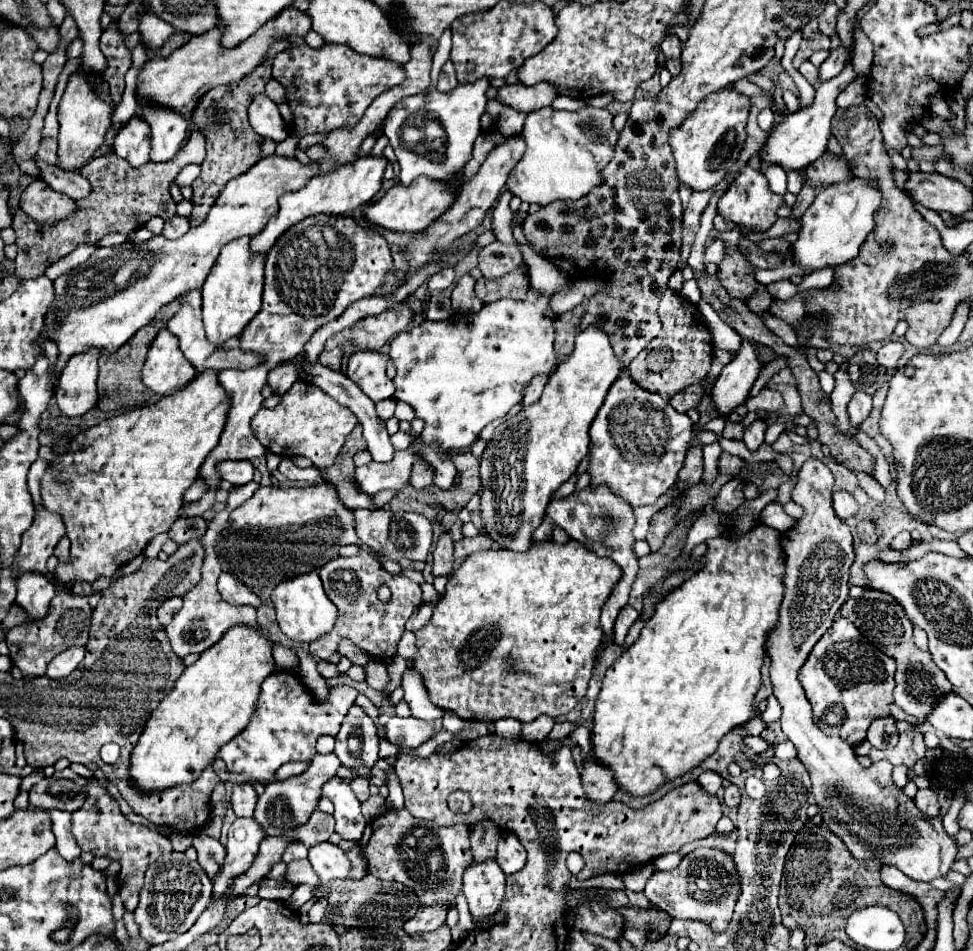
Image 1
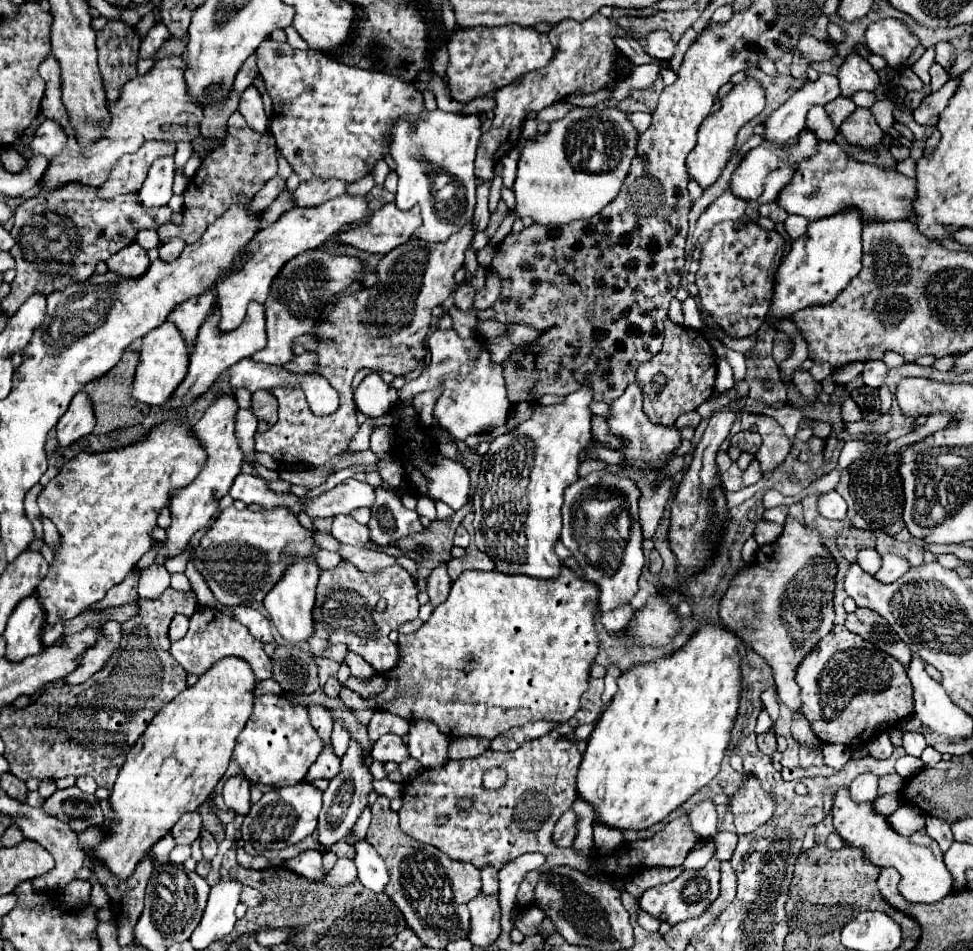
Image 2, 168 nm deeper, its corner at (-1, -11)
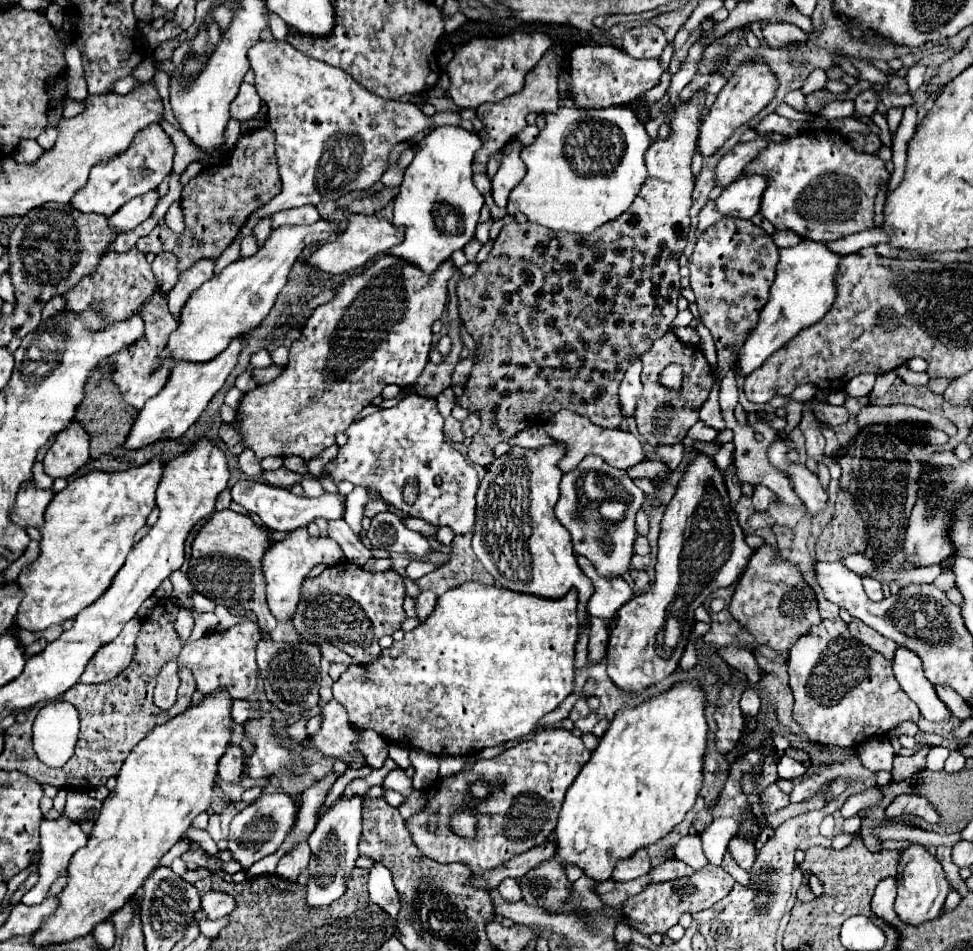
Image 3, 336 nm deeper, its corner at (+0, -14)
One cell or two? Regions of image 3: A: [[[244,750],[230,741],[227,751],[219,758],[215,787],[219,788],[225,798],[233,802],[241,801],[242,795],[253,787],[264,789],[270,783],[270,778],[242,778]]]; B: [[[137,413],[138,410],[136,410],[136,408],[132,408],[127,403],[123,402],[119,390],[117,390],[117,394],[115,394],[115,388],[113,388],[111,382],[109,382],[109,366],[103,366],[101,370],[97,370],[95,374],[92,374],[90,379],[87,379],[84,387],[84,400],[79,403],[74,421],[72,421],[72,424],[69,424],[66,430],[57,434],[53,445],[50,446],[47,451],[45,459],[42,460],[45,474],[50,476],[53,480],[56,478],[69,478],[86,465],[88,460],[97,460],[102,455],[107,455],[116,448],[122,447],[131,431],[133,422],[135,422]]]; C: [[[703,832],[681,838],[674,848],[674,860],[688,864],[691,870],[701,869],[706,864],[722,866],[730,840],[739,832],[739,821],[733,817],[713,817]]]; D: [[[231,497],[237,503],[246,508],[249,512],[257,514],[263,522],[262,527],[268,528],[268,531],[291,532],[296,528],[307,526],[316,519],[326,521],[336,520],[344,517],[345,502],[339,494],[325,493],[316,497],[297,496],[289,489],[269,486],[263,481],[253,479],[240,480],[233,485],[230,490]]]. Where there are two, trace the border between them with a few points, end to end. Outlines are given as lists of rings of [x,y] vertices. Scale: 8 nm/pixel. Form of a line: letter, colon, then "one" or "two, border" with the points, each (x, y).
A: two, border (217, 774), (219, 777), (230, 782), (242, 779)
B: two, border (74, 422), (77, 422), (89, 437), (90, 458)
C: two, border (698, 834), (703, 855), (708, 862)
D: one

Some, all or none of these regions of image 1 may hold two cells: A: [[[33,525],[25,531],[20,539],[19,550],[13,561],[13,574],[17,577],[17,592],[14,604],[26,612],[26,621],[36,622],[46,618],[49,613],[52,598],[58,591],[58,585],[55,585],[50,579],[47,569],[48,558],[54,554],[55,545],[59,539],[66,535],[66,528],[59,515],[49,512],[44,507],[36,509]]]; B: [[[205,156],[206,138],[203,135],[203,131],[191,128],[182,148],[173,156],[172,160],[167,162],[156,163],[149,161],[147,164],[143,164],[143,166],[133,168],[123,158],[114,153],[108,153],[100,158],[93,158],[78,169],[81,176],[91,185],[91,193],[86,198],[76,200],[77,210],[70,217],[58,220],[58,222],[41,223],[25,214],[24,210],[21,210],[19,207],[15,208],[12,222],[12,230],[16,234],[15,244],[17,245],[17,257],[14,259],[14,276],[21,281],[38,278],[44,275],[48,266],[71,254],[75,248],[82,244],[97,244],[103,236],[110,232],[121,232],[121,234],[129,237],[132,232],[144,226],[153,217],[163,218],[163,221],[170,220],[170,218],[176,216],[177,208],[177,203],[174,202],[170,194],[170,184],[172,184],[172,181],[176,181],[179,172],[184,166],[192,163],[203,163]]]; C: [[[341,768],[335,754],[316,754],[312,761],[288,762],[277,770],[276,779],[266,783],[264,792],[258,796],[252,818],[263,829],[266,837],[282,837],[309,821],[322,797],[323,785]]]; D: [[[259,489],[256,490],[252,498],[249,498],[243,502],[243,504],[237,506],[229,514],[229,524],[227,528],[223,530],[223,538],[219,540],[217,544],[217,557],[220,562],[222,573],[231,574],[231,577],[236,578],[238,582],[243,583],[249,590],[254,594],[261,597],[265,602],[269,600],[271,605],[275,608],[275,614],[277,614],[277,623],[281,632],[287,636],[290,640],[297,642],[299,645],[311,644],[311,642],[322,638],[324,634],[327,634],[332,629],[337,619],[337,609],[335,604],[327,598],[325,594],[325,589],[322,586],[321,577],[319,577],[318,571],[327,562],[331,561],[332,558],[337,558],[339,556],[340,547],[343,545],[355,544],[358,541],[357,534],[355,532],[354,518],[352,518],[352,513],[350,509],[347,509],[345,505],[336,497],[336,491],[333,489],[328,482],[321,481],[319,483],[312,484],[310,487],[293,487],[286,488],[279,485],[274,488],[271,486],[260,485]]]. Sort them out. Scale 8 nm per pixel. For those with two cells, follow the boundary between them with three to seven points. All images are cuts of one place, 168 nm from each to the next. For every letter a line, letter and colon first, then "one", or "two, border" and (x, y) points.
A: two, border (48, 576), (42, 573), (26, 572), (21, 573), (17, 577)
B: one
C: two, border (310, 761), (301, 773), (284, 779), (276, 779)
D: two, border (317, 571), (306, 571), (281, 581), (269, 593), (270, 600)

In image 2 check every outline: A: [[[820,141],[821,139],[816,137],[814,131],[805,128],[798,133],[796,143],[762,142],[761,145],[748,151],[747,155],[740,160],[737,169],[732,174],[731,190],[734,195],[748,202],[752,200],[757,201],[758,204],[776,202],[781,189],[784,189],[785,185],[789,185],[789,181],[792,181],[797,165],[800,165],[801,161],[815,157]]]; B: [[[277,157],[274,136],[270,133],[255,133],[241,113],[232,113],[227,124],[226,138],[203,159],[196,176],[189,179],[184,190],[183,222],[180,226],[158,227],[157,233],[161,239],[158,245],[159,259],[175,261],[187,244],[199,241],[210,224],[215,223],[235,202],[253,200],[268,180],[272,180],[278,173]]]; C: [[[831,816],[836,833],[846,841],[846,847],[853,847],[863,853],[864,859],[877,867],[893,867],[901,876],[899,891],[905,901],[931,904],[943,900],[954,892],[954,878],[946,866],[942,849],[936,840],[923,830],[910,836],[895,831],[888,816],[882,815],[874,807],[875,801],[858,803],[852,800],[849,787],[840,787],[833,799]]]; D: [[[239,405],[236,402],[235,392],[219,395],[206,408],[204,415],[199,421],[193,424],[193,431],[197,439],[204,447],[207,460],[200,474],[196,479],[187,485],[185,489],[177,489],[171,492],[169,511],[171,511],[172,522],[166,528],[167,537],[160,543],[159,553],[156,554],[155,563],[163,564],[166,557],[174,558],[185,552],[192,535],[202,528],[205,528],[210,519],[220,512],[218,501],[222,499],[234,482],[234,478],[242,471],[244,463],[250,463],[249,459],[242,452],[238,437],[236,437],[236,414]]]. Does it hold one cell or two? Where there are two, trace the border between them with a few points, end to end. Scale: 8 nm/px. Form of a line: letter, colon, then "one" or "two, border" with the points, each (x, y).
A: one
B: two, border (161, 240), (176, 236), (181, 238), (186, 244)
C: one
D: one

